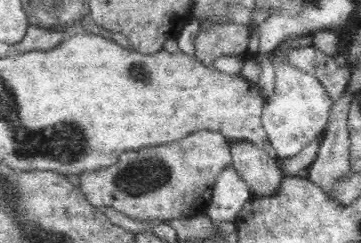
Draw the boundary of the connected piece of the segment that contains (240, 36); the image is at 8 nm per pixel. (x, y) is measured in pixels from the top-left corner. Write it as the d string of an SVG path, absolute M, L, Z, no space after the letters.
M216 23L210 29L197 33L196 58L203 65L213 65L221 56L246 56L251 36L251 25Z

